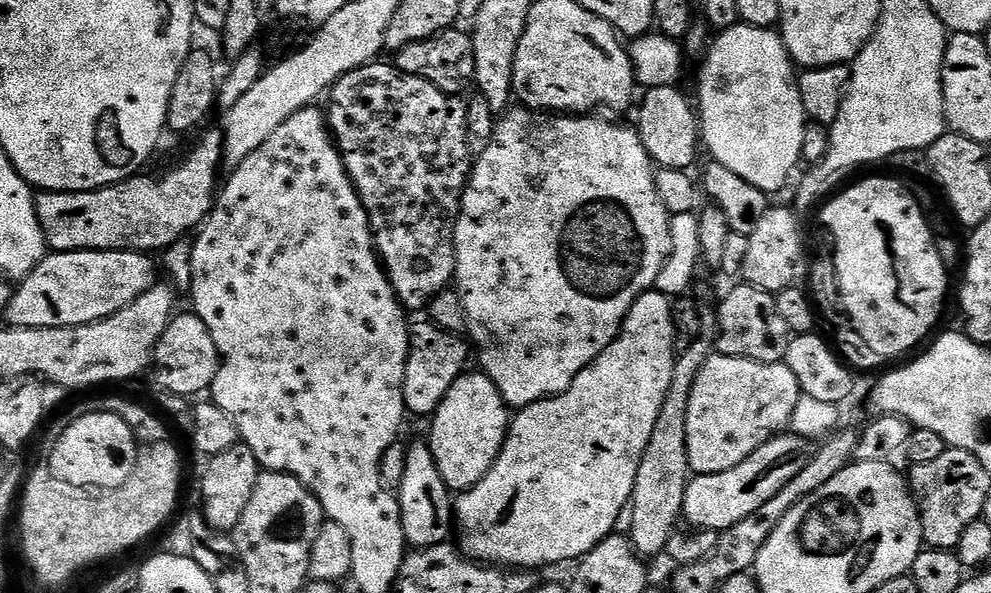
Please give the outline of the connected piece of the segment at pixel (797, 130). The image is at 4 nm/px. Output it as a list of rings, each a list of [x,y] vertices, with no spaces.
[[[738,22],[717,36],[696,84],[703,147],[715,163],[734,170],[750,186],[773,194],[802,160],[806,115],[797,65],[792,63],[779,31],[772,28]]]

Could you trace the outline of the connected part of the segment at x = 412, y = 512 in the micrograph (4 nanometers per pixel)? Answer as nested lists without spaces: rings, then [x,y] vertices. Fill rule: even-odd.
[[[427,443],[409,446],[404,456],[404,473],[400,476],[398,499],[404,539],[413,549],[429,548],[449,539],[448,531],[454,528],[454,496],[442,474],[438,474],[434,454]]]

